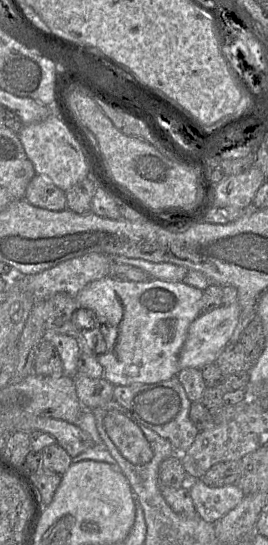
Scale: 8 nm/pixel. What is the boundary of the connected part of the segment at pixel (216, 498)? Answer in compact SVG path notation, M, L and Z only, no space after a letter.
M197 479L190 480L185 487L190 491L197 515L209 523L215 523L226 516L245 496L237 484L210 487Z

